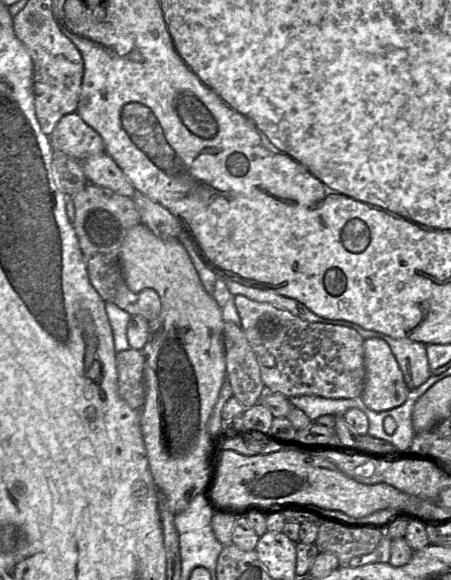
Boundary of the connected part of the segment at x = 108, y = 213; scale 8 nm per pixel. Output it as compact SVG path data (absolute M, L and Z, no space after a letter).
M87 184L77 194L67 198L72 198L74 204L75 218L72 225L86 262L91 285L105 302L114 303L131 316L140 315L148 322L156 319L161 311L161 302L157 292L153 289L144 289L138 293L130 291L120 268L120 252L123 240L131 228L141 224L141 217L135 202L131 197L120 195L110 189L94 184Z

